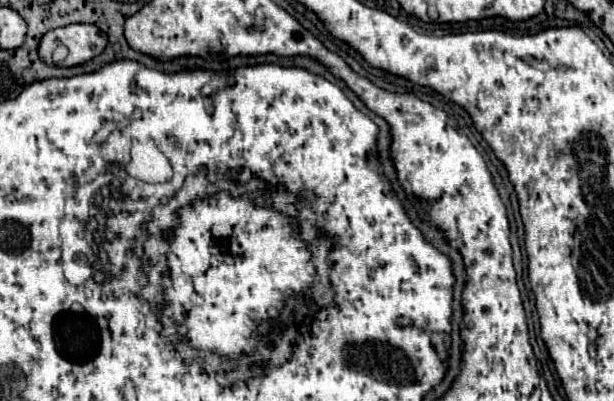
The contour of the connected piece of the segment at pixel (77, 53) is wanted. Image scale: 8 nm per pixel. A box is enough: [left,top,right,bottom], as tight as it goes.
[37,24,107,68]

